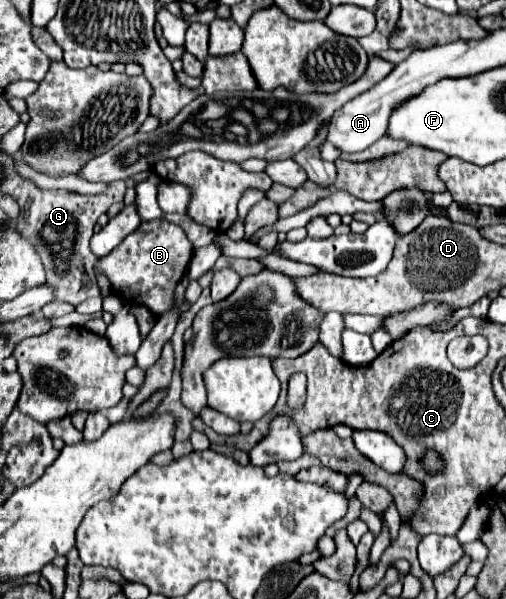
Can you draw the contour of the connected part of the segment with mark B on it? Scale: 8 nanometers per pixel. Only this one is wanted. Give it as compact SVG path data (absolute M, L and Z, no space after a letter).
M150 220L150 222L142 222L142 228L128 234L122 240L120 246L116 246L108 256L100 258L96 262L96 270L104 272L110 278L112 290L126 304L144 304L152 314L160 316L162 312L166 312L174 304L174 288L182 280L190 258L192 258L192 244L190 244L190 240L186 238L186 234L184 234L184 230L180 226L170 224L166 220Z

